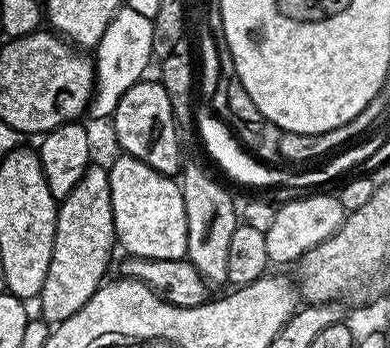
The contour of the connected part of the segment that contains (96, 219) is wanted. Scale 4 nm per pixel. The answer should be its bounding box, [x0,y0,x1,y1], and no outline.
[40,163,116,323]

